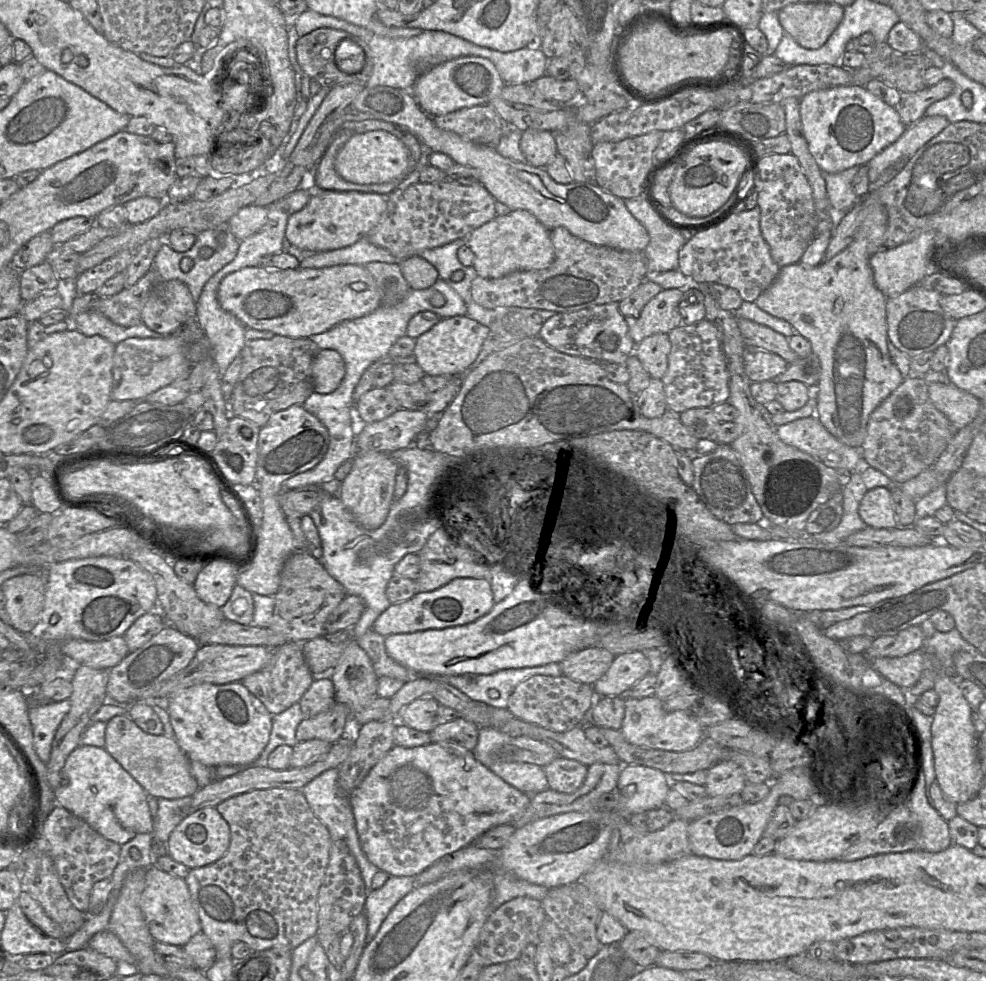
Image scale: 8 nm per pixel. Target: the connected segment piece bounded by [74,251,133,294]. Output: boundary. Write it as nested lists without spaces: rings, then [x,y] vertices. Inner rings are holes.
[[[121,251],[101,264],[79,274],[75,279],[75,292],[92,294],[107,280],[124,271],[132,262],[133,253]]]

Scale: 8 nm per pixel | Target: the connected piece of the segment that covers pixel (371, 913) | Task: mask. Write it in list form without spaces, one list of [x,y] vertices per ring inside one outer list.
[[[390,876],[380,888],[368,890],[363,909],[368,921],[366,943],[375,937],[393,907],[415,886],[415,877]]]

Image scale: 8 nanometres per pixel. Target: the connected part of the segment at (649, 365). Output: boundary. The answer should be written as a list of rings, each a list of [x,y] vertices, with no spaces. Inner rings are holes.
[[[658,333],[638,343],[634,355],[640,360],[651,378],[662,379],[668,369],[671,343],[668,334]]]

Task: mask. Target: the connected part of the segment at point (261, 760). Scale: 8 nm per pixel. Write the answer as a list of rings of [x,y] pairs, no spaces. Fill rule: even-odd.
[[[299,702],[293,704],[285,711],[273,715],[269,741],[258,759],[249,766],[266,766],[270,753],[280,745],[295,746],[298,743],[296,730],[303,719],[304,715]]]

